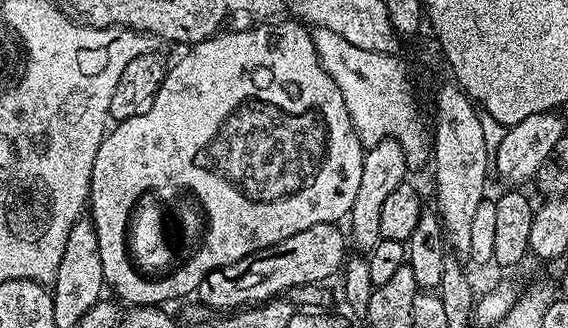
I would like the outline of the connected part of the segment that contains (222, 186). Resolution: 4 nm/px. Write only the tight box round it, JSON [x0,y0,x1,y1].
[88,21,365,285]

